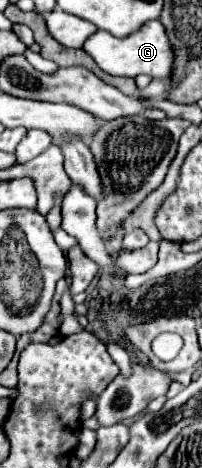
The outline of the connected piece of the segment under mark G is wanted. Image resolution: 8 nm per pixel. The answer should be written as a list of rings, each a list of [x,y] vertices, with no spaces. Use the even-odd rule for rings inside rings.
[[[150,20],[144,24],[136,34],[126,38],[116,38],[104,30],[98,30],[94,36],[88,38],[84,44],[84,50],[96,60],[96,64],[112,74],[112,76],[130,76],[136,78],[138,74],[146,74],[152,78],[170,78],[172,76],[172,64],[174,64],[174,52],[172,44],[168,40],[168,34],[164,32],[164,26],[160,20]]]

